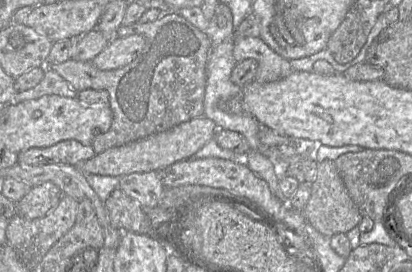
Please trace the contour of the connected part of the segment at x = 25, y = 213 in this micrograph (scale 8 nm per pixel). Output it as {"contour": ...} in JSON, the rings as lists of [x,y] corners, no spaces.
{"contour":[[[52,182],[34,186],[17,203],[17,214],[26,219],[38,219],[52,212],[61,199],[61,190]]]}

